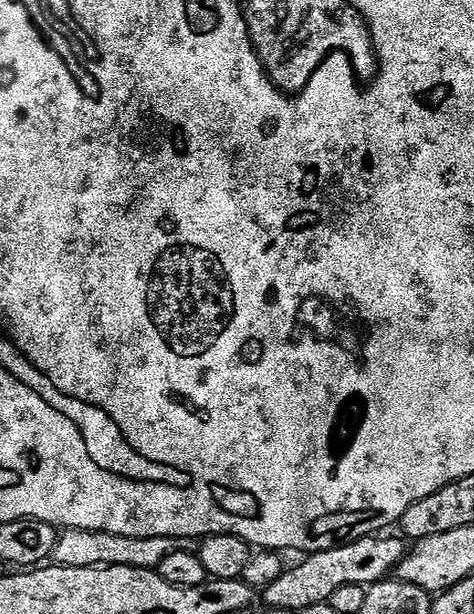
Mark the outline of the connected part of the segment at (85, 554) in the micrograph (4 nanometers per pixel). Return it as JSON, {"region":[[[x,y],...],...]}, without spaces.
{"region":[[[65,529],[57,536],[51,560],[62,567],[94,567],[95,565],[121,565],[122,567],[142,567],[156,569],[174,551],[197,552],[198,541],[194,537],[155,537],[154,539],[134,539],[126,535],[99,533],[85,529]]]}

